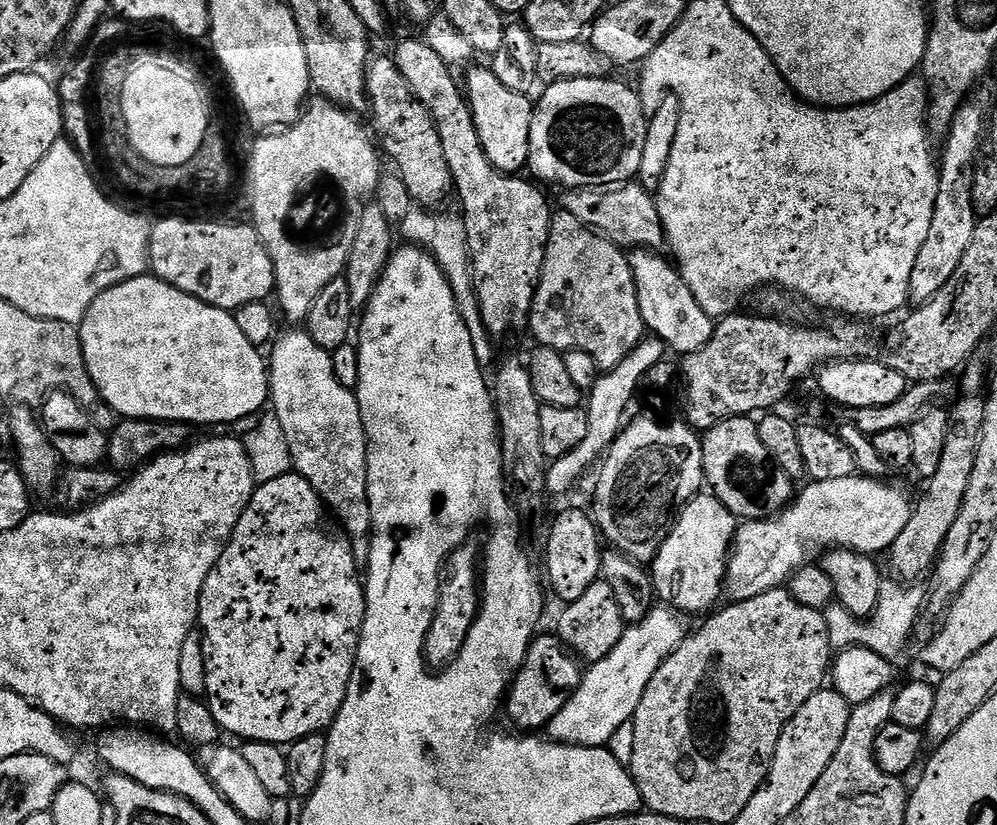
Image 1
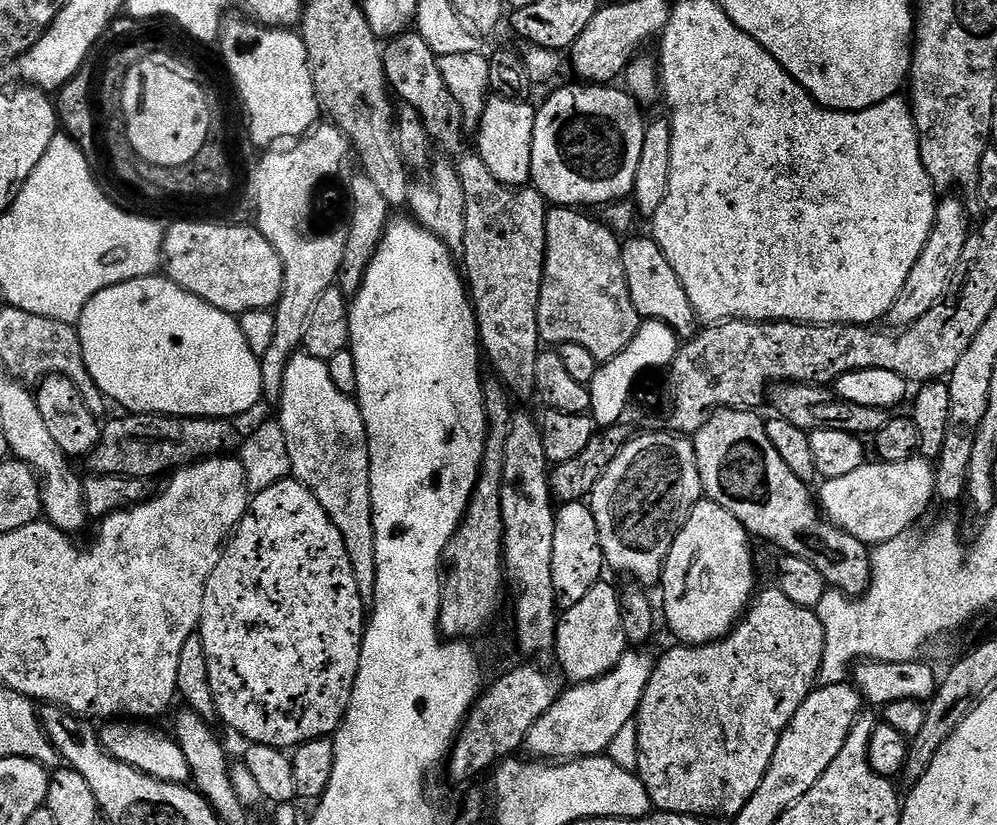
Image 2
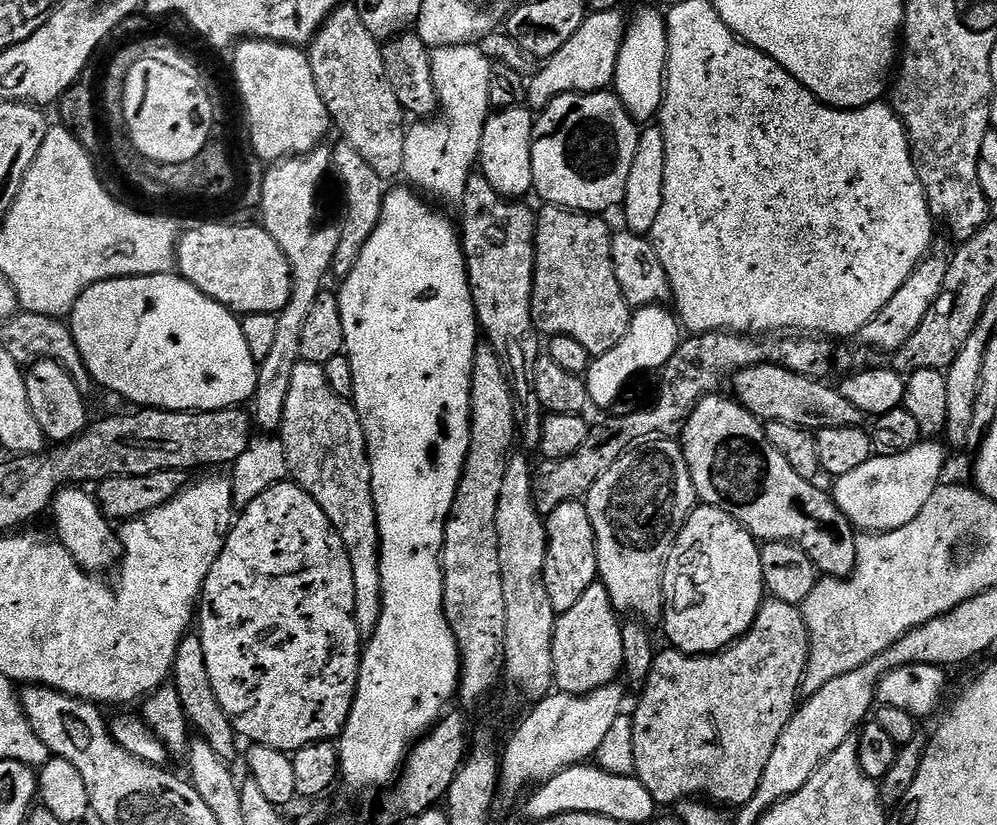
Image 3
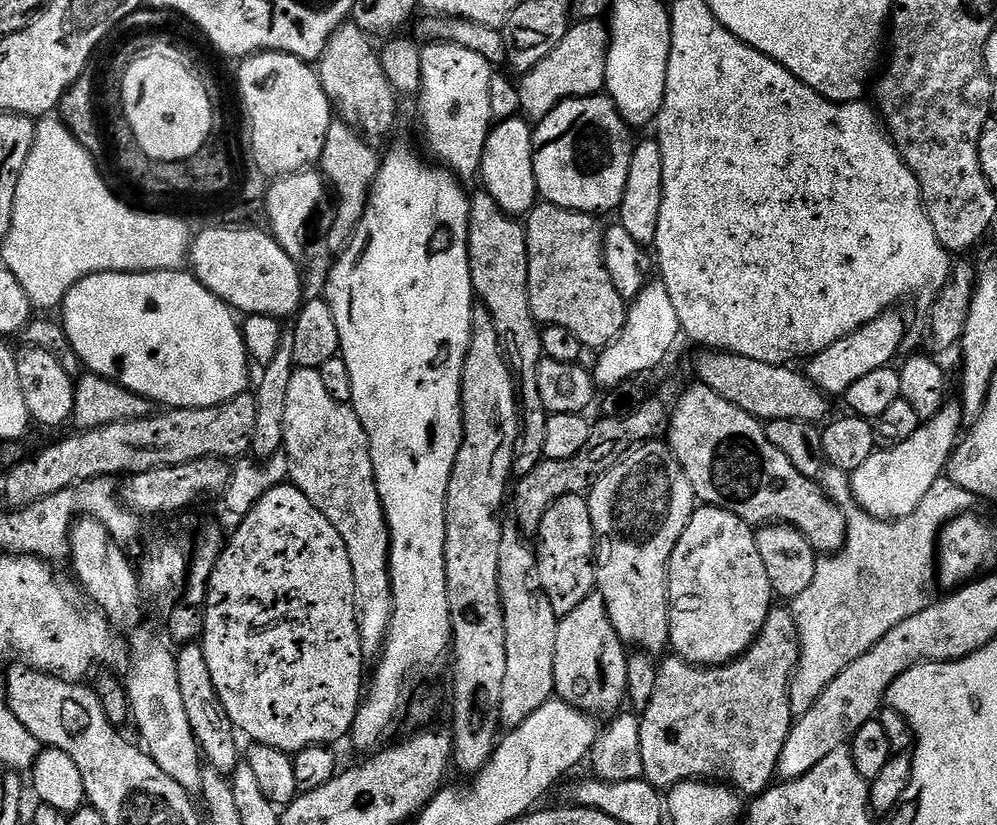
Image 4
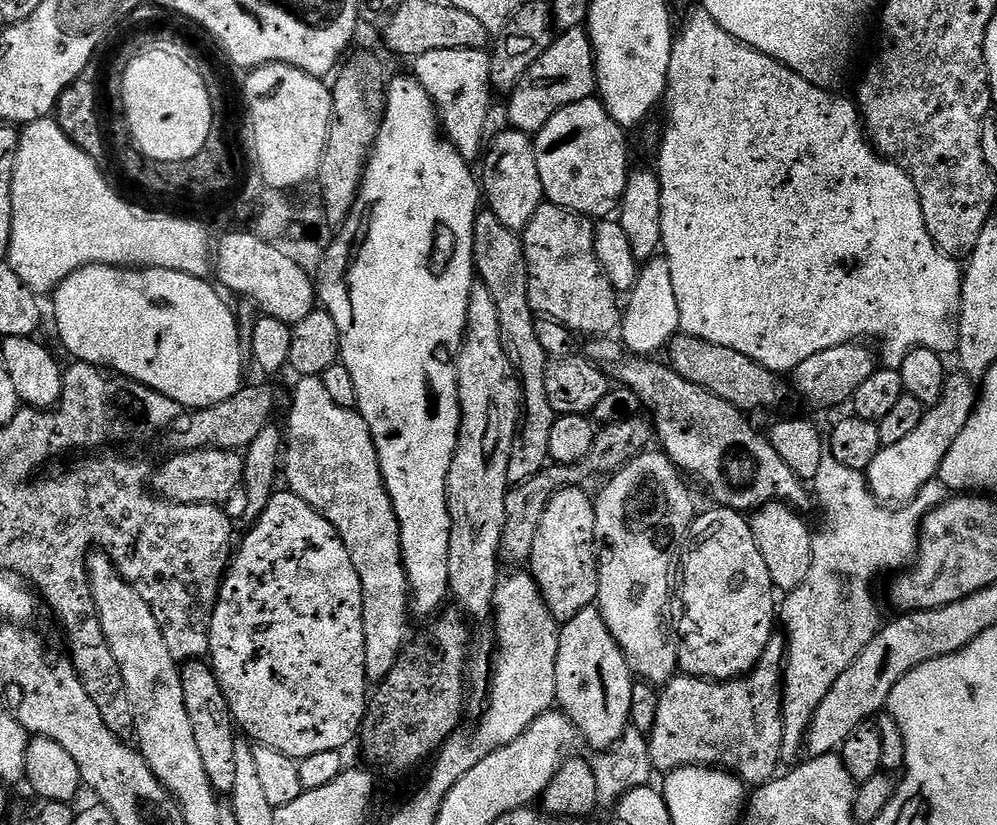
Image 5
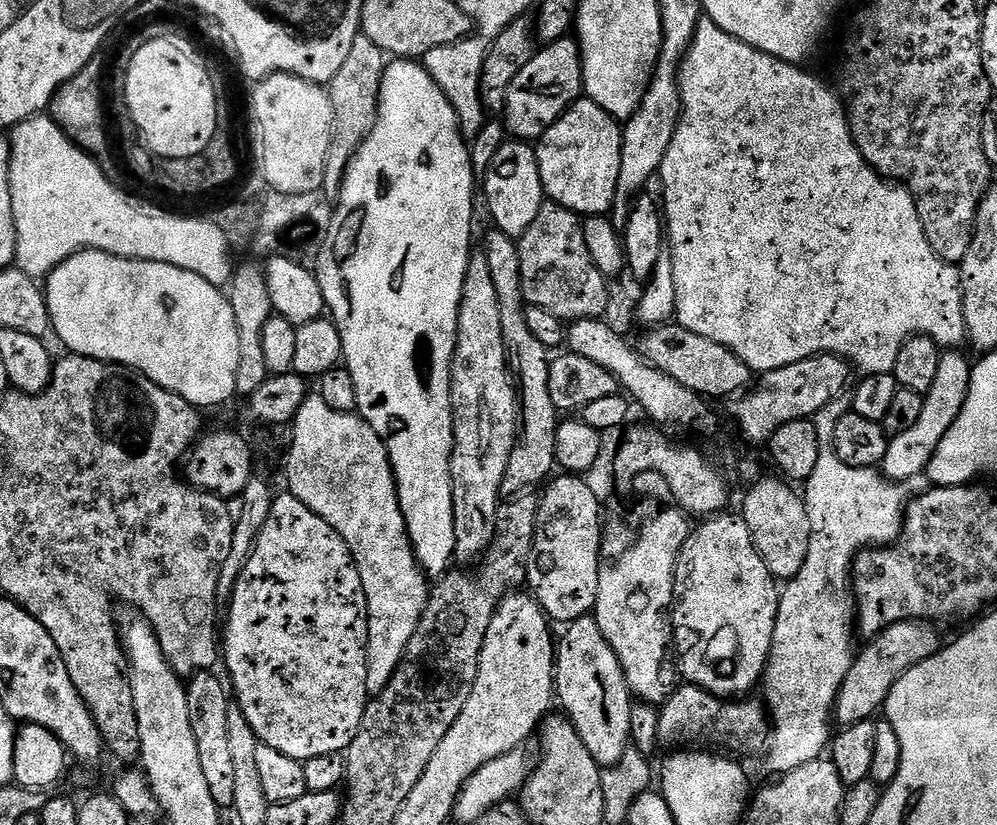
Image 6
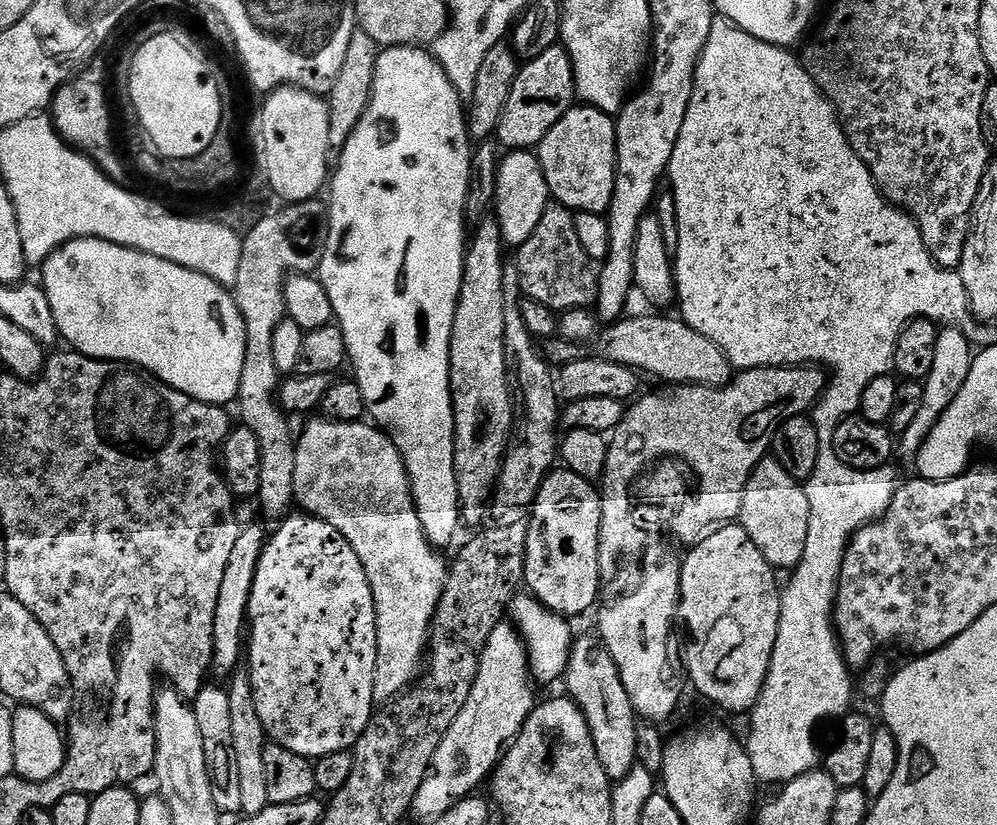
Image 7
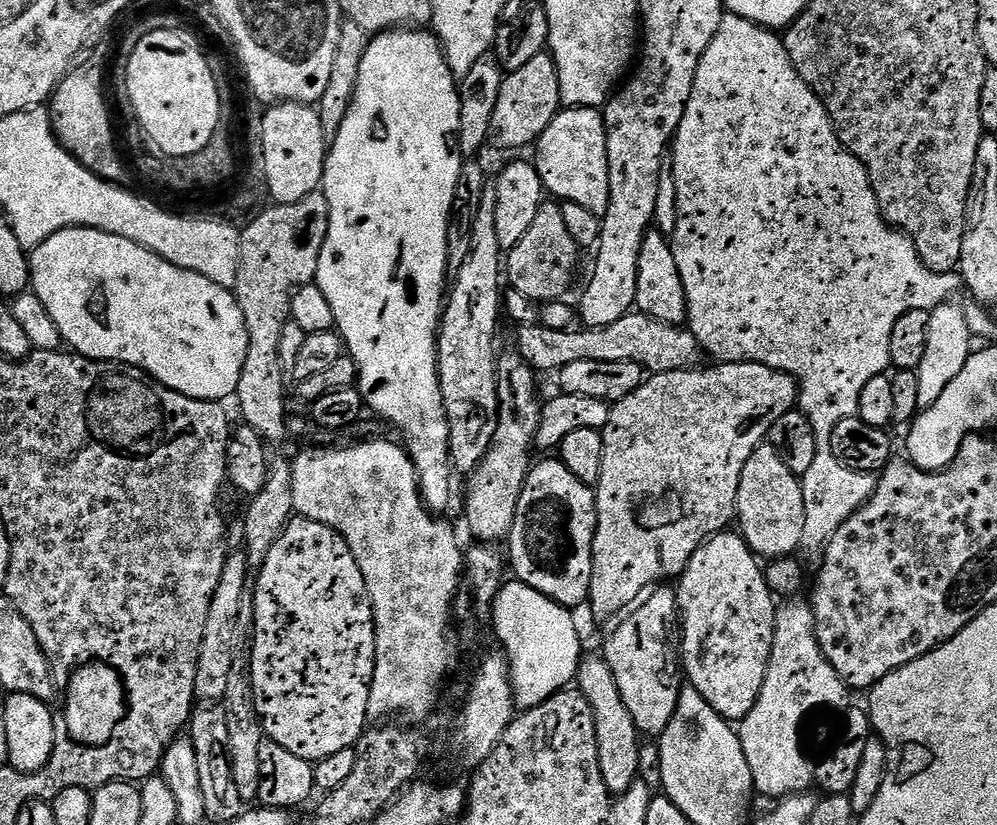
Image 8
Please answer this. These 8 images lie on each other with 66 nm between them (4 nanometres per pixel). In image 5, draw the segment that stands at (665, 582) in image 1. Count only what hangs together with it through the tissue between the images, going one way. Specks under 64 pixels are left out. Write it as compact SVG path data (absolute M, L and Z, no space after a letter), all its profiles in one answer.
M712 506L709 512L701 511L692 521L690 543L683 552L680 604L684 609L680 612L680 632L684 641L678 644L679 671L699 680L736 680L747 676L762 658L774 635L772 627L778 624L778 592L772 586L770 570L766 570L766 562L758 551L758 542L754 542L749 517L732 508L719 506Z

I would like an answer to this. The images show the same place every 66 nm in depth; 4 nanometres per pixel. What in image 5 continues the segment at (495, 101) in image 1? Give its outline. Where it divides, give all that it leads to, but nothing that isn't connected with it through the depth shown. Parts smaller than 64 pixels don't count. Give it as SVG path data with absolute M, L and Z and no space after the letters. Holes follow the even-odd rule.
M509 130L491 141L487 152L483 157L483 160L485 159L484 176L482 172L483 199L498 218L498 222L502 222L502 226L522 230L528 225L530 218L534 218L538 206L545 203L533 137L526 132ZM487 152L488 157L486 157Z

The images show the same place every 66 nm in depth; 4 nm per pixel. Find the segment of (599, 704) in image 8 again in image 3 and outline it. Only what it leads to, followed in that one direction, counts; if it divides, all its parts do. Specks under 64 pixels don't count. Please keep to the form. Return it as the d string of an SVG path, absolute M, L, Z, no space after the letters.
M599 582L592 584L573 608L557 615L552 643L552 679L559 691L571 696L588 696L602 686L617 683L616 675L621 675L624 667L621 623L606 586Z

